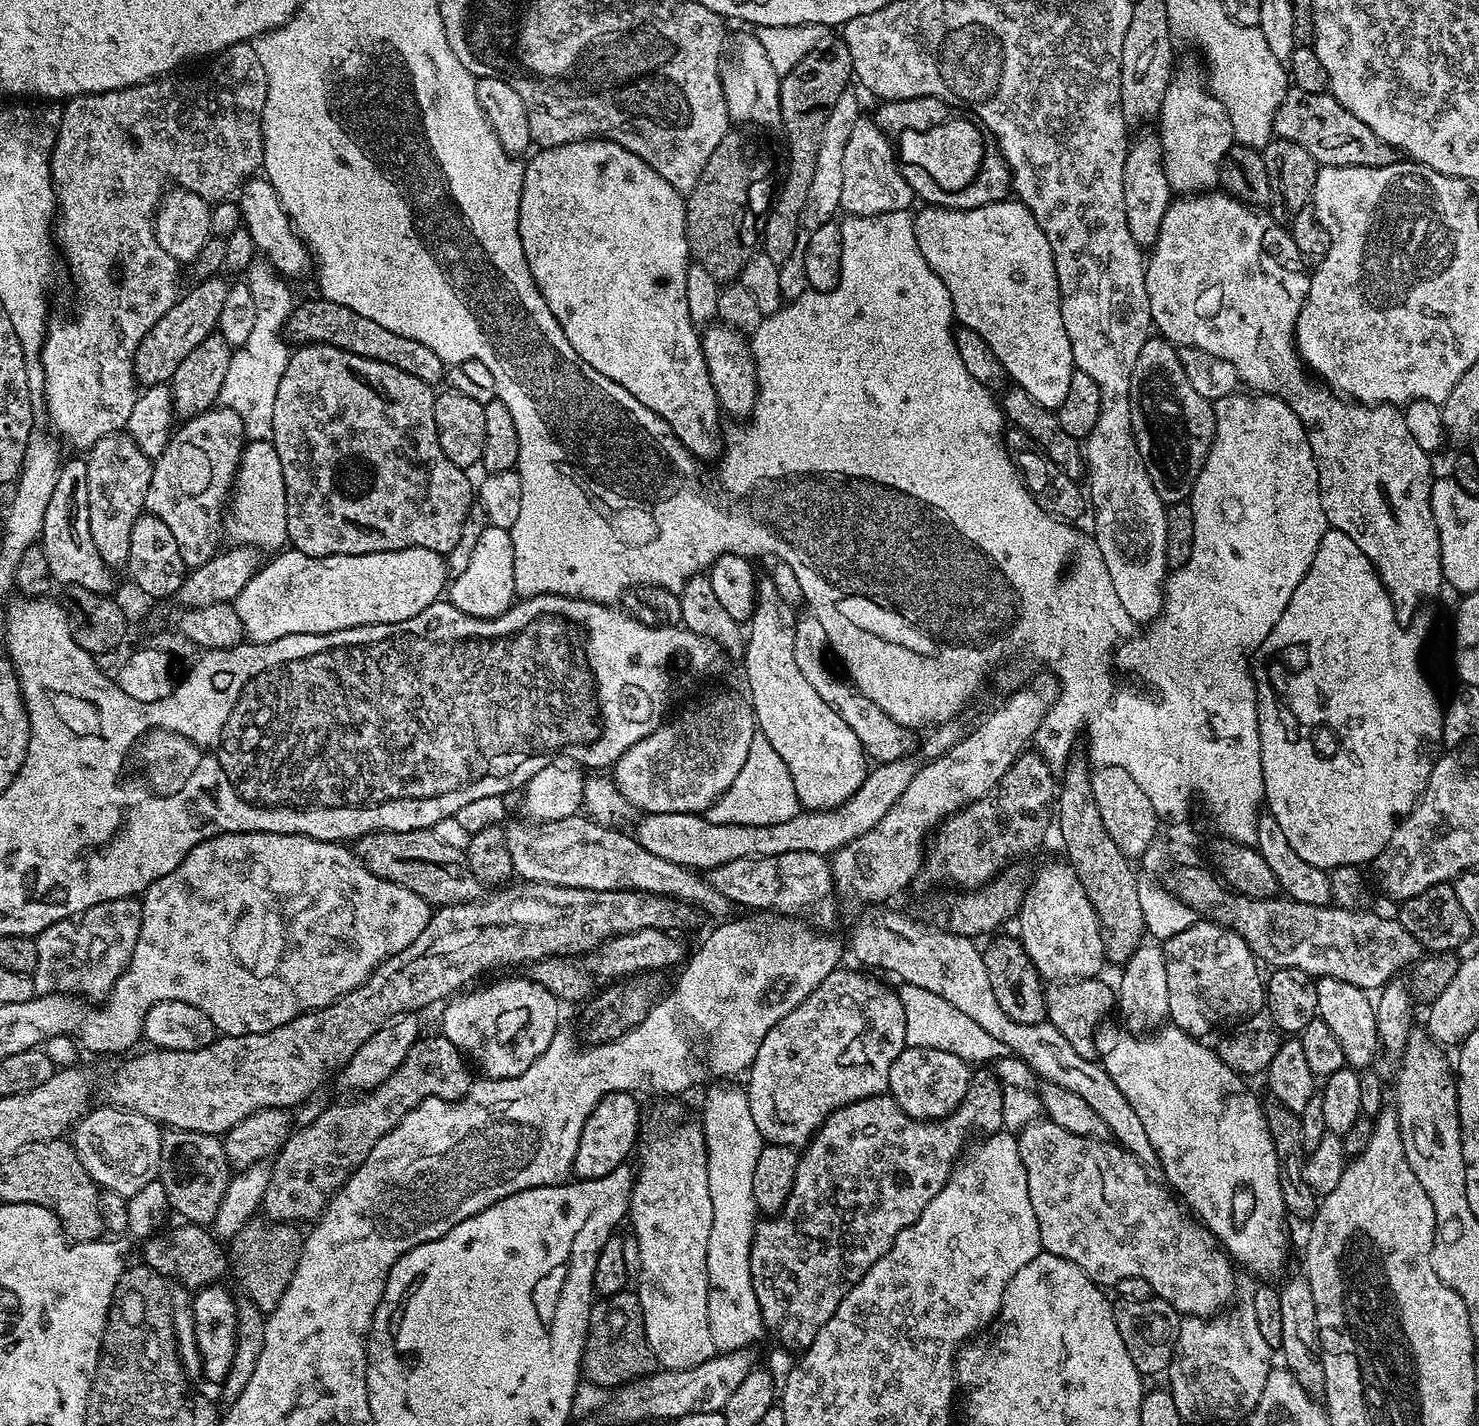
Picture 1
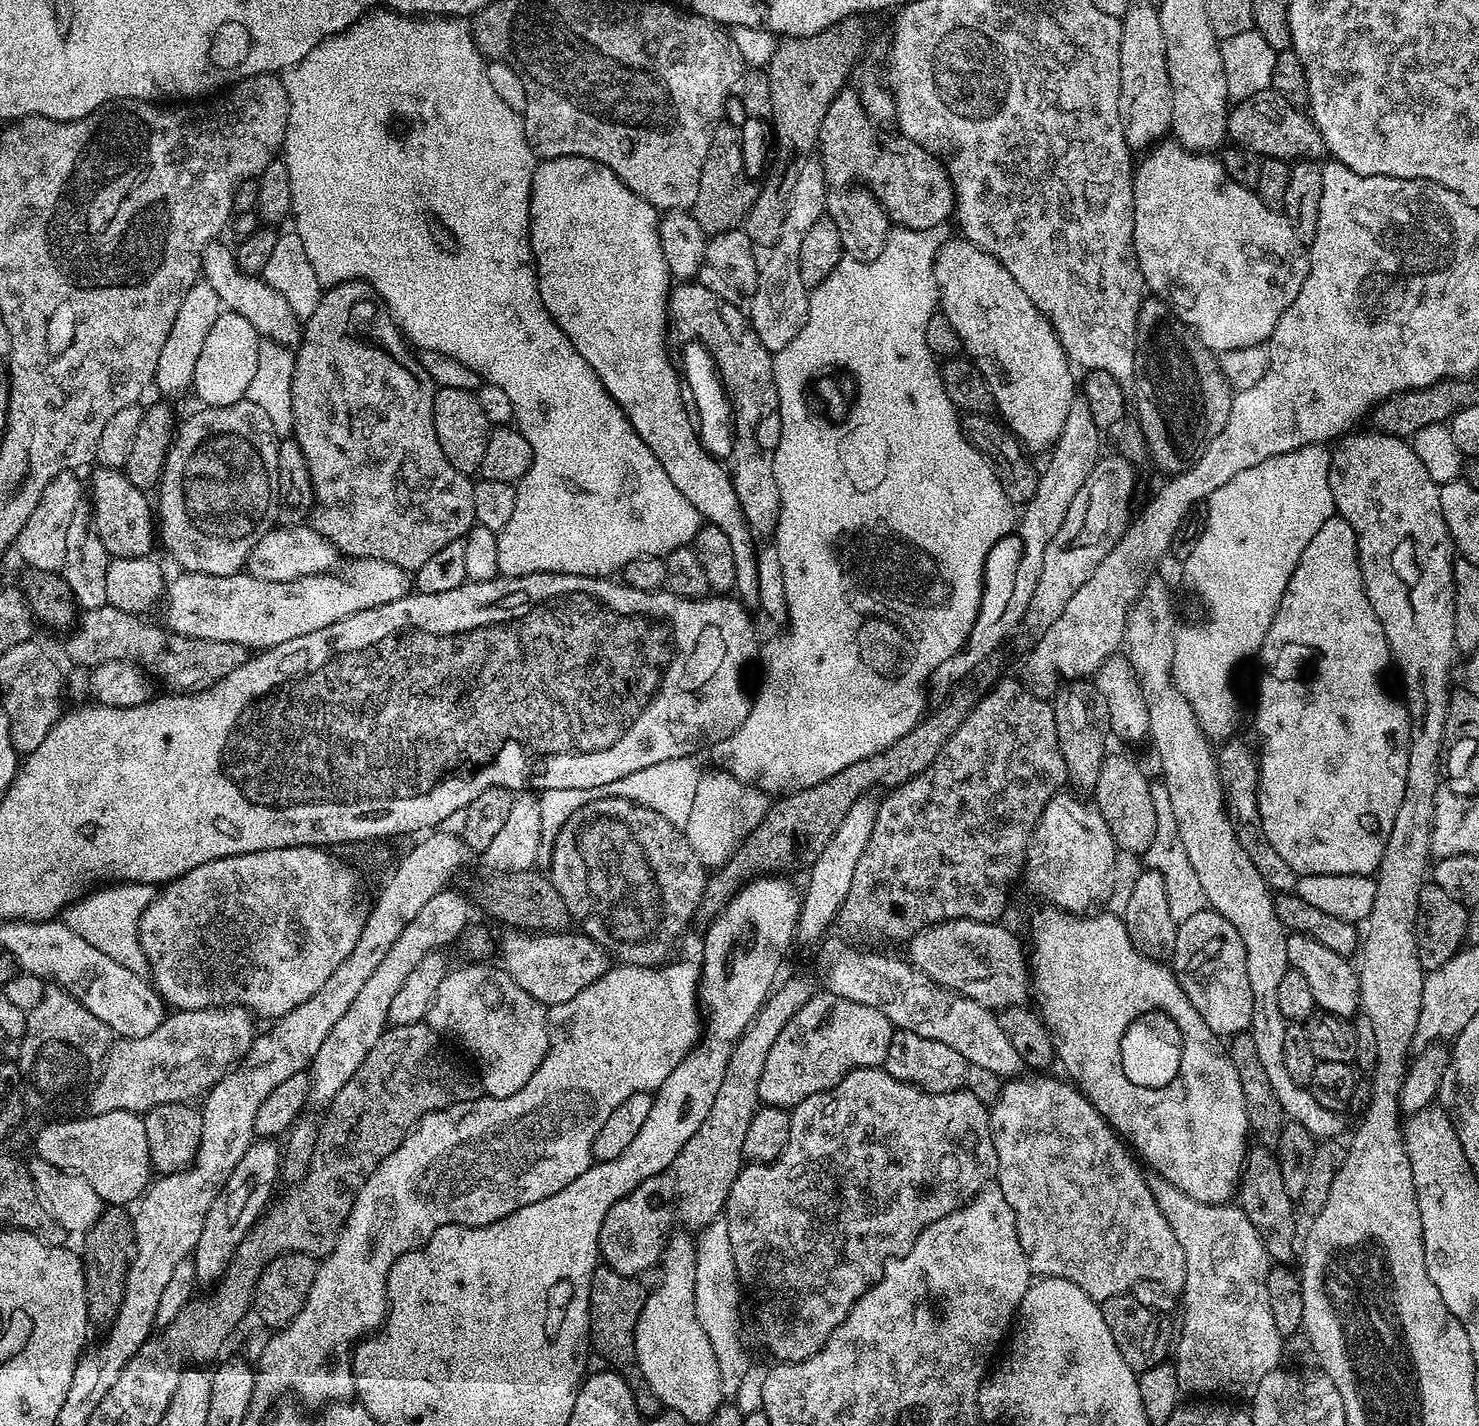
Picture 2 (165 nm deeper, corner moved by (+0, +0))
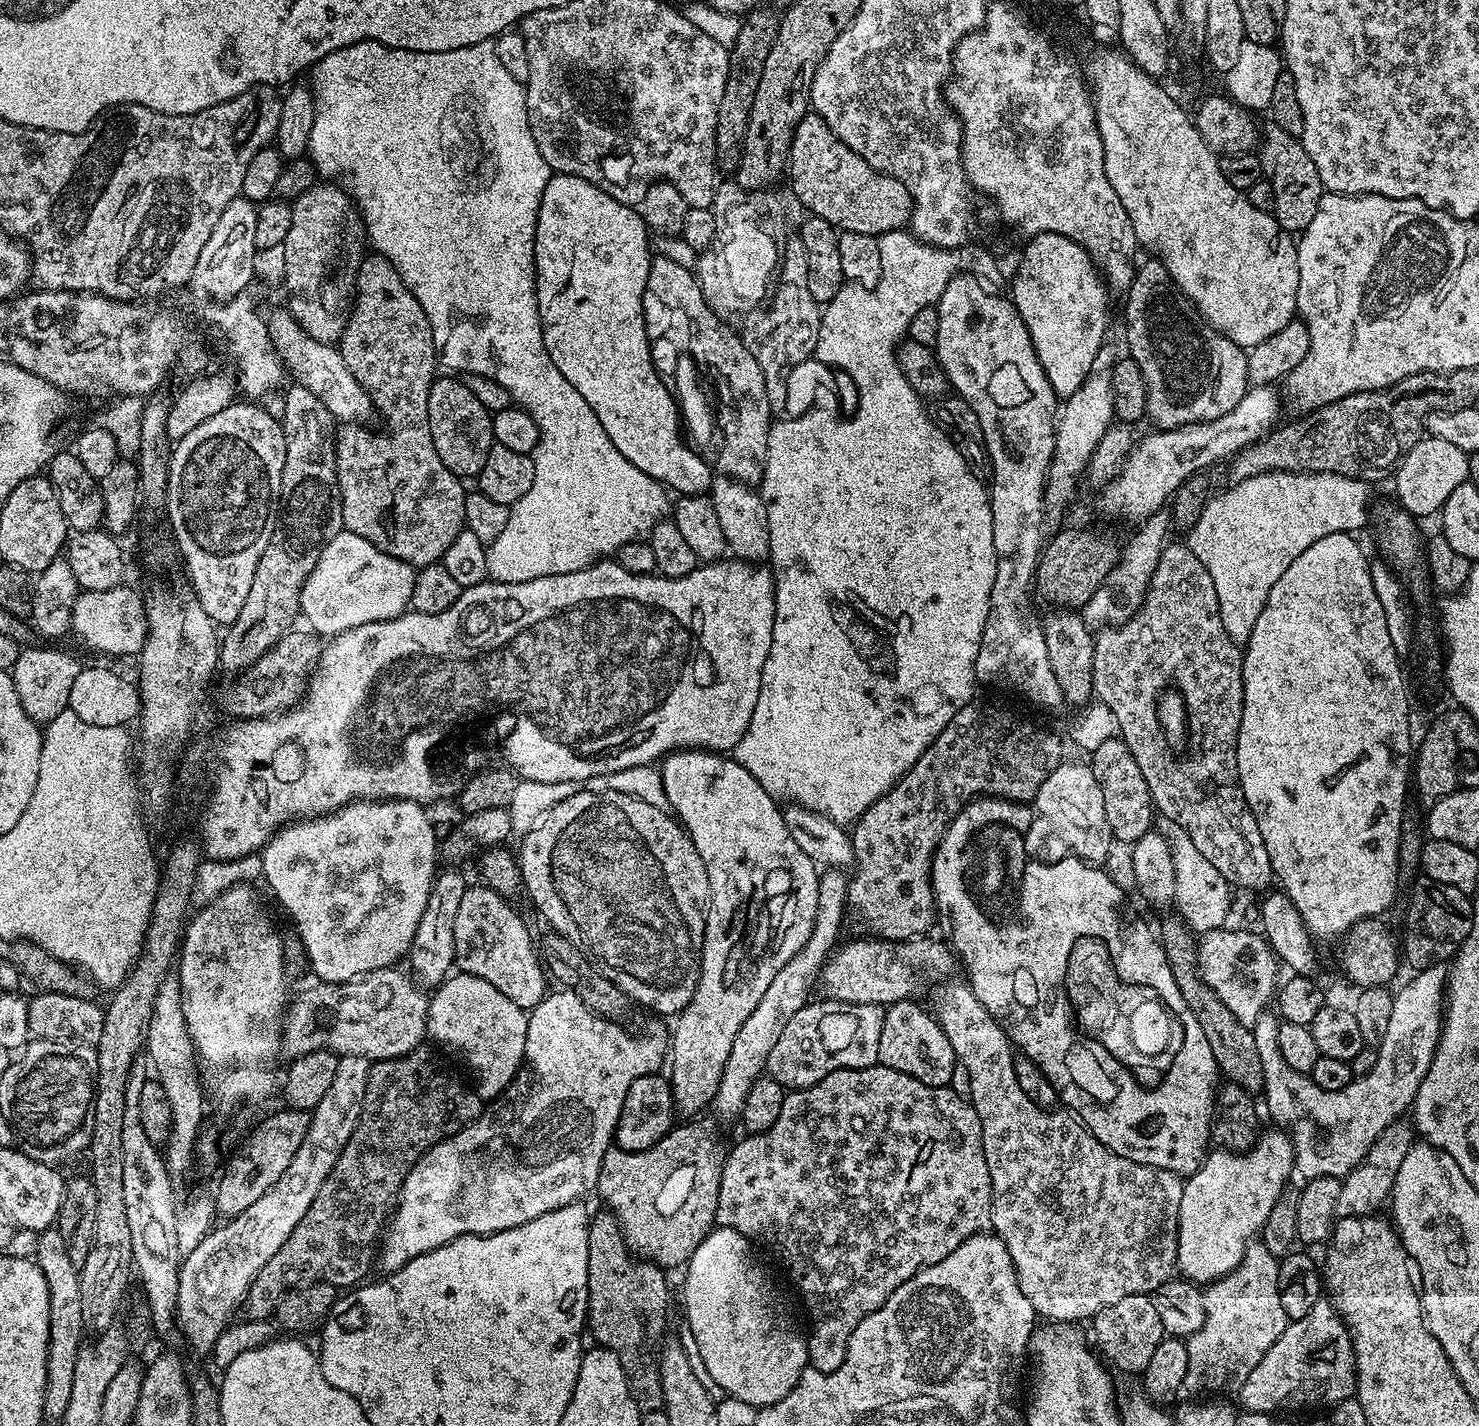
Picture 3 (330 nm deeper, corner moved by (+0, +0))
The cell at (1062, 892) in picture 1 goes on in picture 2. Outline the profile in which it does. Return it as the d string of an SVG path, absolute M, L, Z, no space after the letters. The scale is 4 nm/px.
M1068 790L1057 792L1044 808L1036 829L1032 831L1022 876L1051 907L1084 914L1095 909L1095 904L1111 890L1118 849L1110 834L1110 826L1106 826L1099 810L1089 801L1087 804L1079 800L1084 799L1079 795L1071 794L1076 795Z

